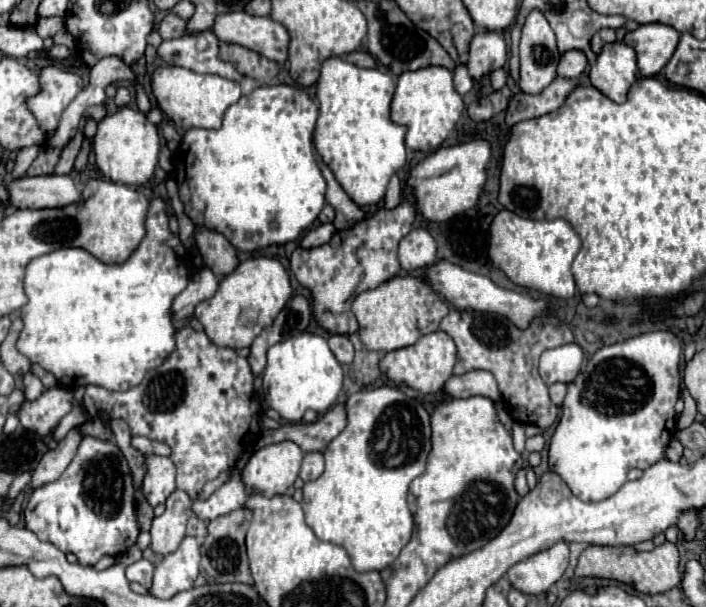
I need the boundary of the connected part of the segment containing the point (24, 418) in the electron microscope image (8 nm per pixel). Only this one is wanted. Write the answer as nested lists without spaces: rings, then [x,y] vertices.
[[[51,388],[49,392],[41,394],[35,402],[23,402],[17,416],[23,428],[31,428],[41,436],[51,434],[51,430],[59,424],[59,420],[71,410],[73,394],[63,388]]]

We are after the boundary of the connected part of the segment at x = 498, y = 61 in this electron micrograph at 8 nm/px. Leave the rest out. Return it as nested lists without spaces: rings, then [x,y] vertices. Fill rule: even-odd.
[[[479,32],[471,40],[467,70],[473,80],[481,80],[497,68],[503,68],[507,62],[505,40],[499,32]]]

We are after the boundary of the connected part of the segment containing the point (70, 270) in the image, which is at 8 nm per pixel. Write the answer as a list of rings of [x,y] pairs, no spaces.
[[[153,198],[149,202],[149,210],[147,210],[147,218],[145,218],[145,238],[143,242],[137,246],[137,250],[121,264],[103,264],[101,260],[97,260],[95,256],[91,256],[87,250],[83,248],[59,248],[59,250],[53,250],[49,254],[43,254],[35,260],[29,262],[27,266],[27,274],[25,274],[25,294],[29,298],[29,302],[21,308],[21,320],[23,320],[23,330],[19,334],[19,340],[17,340],[17,348],[21,354],[25,354],[31,362],[39,364],[41,368],[45,368],[47,372],[51,372],[59,384],[63,386],[69,386],[69,388],[75,388],[75,386],[87,386],[87,384],[95,384],[95,386],[101,386],[101,388],[107,388],[107,390],[127,390],[127,388],[133,388],[137,386],[145,372],[147,370],[153,370],[157,368],[159,364],[163,364],[163,360],[175,350],[175,334],[177,334],[177,328],[173,326],[173,312],[171,312],[171,302],[173,298],[187,286],[187,282],[191,280],[191,270],[187,268],[187,250],[185,246],[181,244],[179,236],[173,234],[169,230],[169,224],[167,224],[167,206],[161,198]]]

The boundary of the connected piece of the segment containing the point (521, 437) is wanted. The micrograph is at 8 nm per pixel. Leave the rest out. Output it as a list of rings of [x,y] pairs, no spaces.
[[[519,422],[513,423],[512,438],[515,450],[517,450],[519,453],[523,453],[525,451],[525,445],[527,439],[524,424],[519,424]]]

